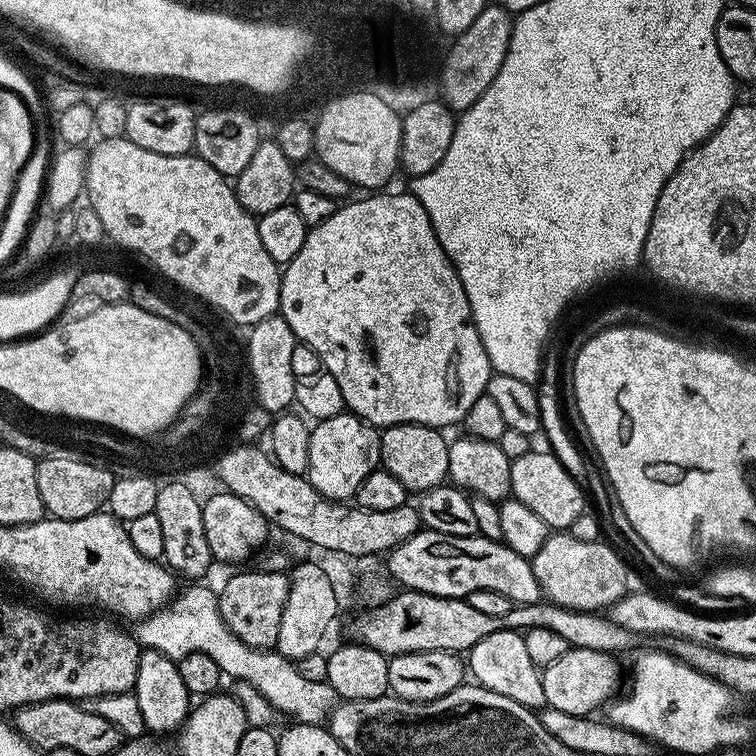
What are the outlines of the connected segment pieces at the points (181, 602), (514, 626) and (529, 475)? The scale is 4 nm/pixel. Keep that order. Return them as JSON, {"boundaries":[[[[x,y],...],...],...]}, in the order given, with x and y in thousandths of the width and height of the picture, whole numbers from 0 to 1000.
{"boundaries":[[[[249,778],[241,783],[212,808],[179,827],[177,840],[190,857],[209,860],[234,876],[258,862],[274,865],[276,870],[283,870],[283,876],[288,876],[298,896],[308,894],[308,901],[336,907],[366,943],[382,942],[388,947],[385,951],[398,958],[423,960],[433,954],[447,930],[442,909],[434,901],[410,902],[399,897],[393,880],[380,873],[372,862],[325,854],[325,849],[315,845],[304,828],[294,823],[291,795],[284,782]]],[[[540,779],[526,783],[521,791],[515,790],[504,799],[488,803],[471,813],[460,828],[462,836],[468,840],[475,851],[488,854],[513,870],[529,868],[533,864],[553,862],[602,862],[611,865],[622,861],[635,847],[648,841],[656,835],[664,833],[697,833],[701,831],[717,831],[733,833],[742,839],[758,857],[783,858],[792,862],[804,862],[813,868],[823,868],[825,862],[839,862],[848,858],[852,844],[839,835],[829,833],[828,829],[817,828],[816,824],[803,815],[791,810],[762,810],[754,804],[746,804],[734,796],[725,794],[712,799],[681,800],[667,813],[648,813],[634,811],[627,802],[622,802],[618,792],[590,792],[587,788],[566,787],[562,783],[542,782]]],[[[718,597],[693,598],[679,607],[675,622],[677,656],[685,664],[701,669],[701,675],[706,675],[706,680],[712,680],[712,685],[717,685],[726,700],[755,700],[759,685],[765,685],[775,675],[775,652],[767,639],[746,620],[734,598]]]]}

